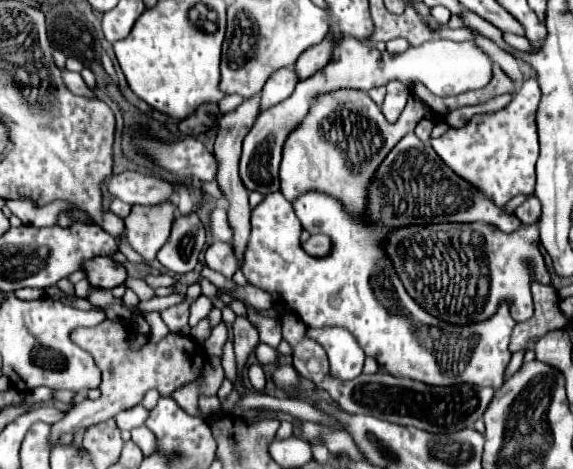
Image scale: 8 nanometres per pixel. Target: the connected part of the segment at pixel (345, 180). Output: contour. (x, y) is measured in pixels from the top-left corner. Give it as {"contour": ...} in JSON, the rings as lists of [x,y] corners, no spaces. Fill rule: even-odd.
{"contour":[[[342,88],[318,94],[306,118],[288,134],[284,142],[280,164],[282,194],[292,202],[302,192],[308,192],[308,188],[316,188],[338,196],[350,212],[360,214],[366,206],[366,186],[378,168],[378,162],[386,158],[390,148],[394,148],[400,138],[414,132],[426,112],[426,104],[410,95],[398,122],[390,124],[382,110],[362,90]]]}

